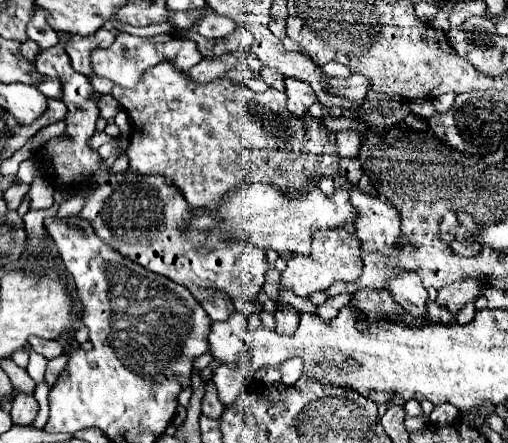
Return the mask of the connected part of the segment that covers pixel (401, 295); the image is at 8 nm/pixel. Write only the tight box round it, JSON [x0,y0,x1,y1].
[388,271,428,317]

